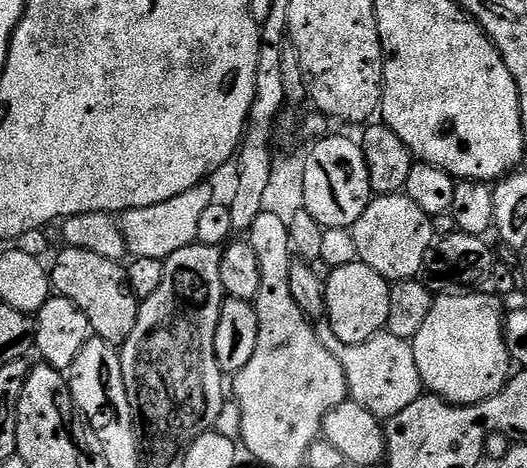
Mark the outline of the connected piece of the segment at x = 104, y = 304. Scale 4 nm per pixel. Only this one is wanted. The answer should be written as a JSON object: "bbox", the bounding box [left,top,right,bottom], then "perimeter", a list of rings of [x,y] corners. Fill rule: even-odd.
{"bbox":[50,247,140,346],"perimeter":[[[65,247],[63,251],[58,253],[56,261],[50,264],[50,279],[53,289],[70,302],[74,302],[74,306],[78,306],[78,310],[82,310],[82,314],[86,314],[92,331],[97,337],[115,346],[124,345],[126,338],[130,338],[131,332],[134,331],[134,322],[138,322],[138,310],[140,309],[140,301],[132,292],[125,265],[91,253],[90,250]]]}

